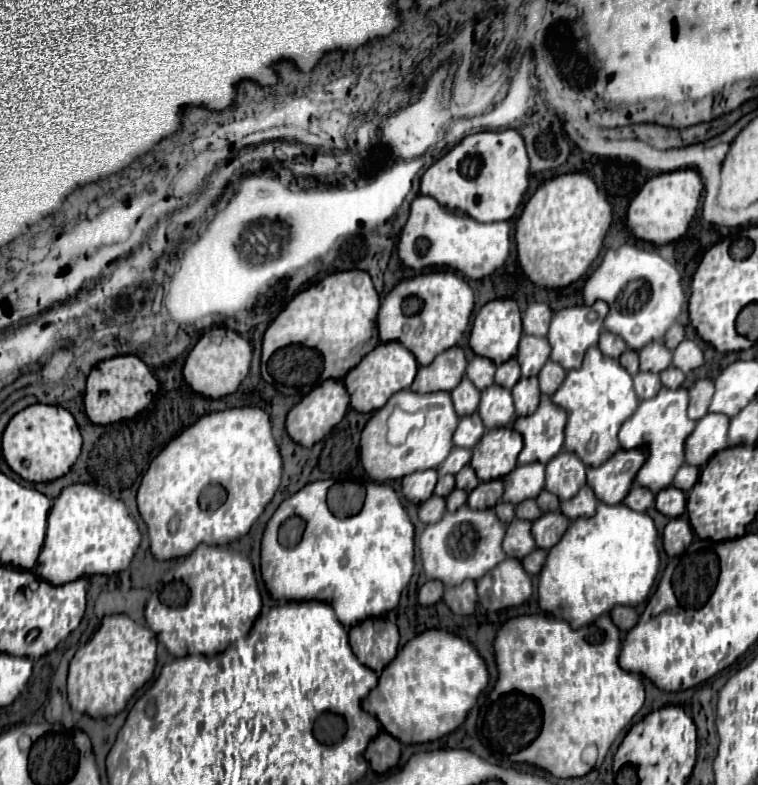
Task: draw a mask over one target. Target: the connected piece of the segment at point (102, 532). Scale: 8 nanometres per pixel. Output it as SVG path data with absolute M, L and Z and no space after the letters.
M86 483L68 485L54 501L48 515L46 539L36 573L52 585L64 585L66 581L90 575L112 575L130 565L140 539L138 525L120 499L112 499Z

